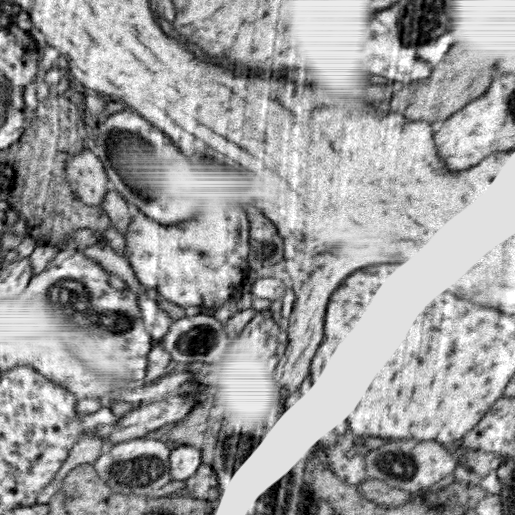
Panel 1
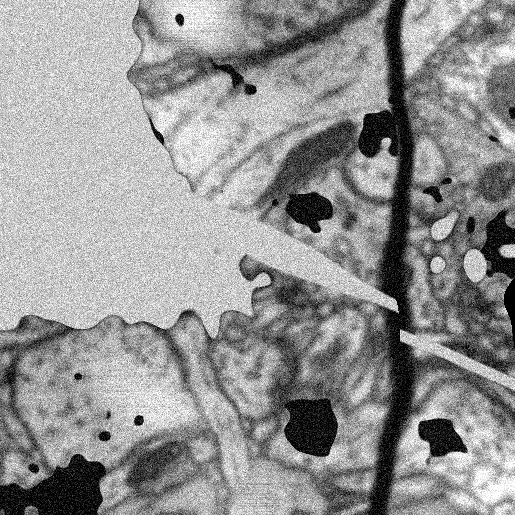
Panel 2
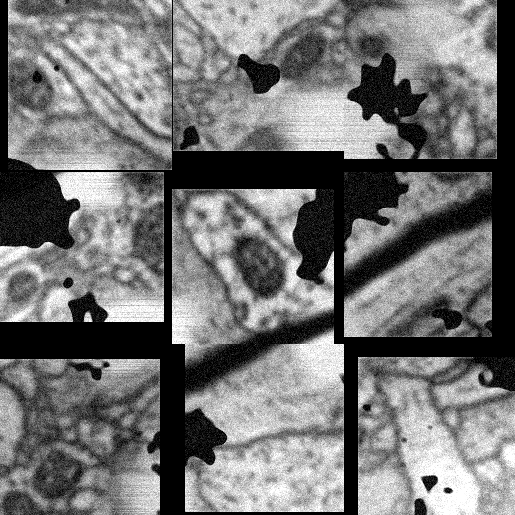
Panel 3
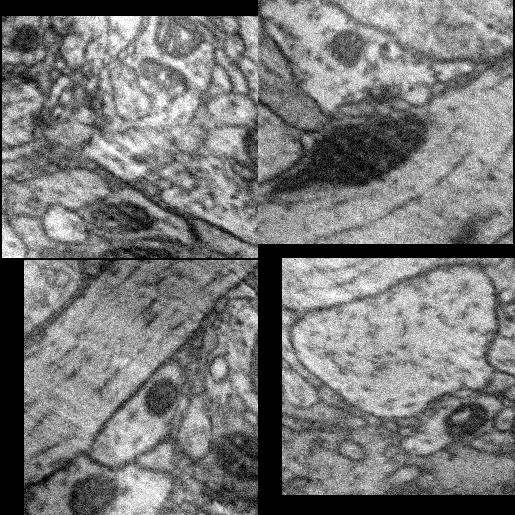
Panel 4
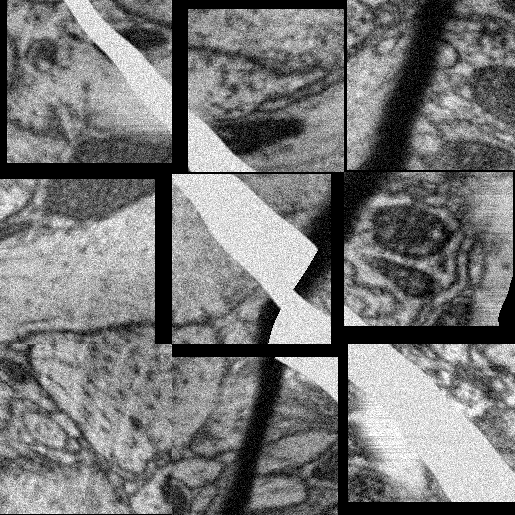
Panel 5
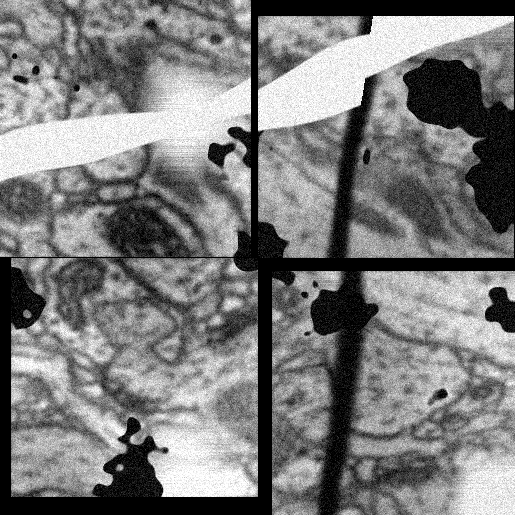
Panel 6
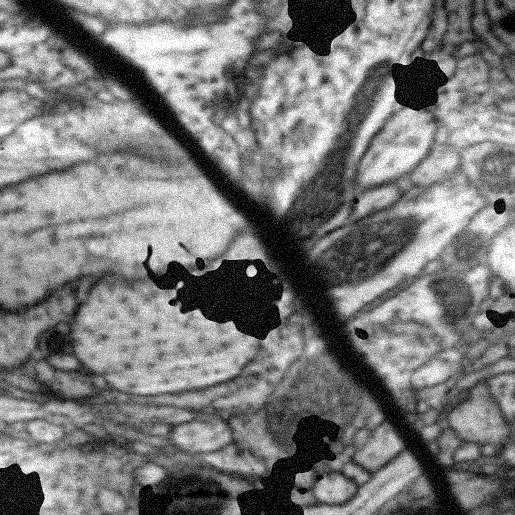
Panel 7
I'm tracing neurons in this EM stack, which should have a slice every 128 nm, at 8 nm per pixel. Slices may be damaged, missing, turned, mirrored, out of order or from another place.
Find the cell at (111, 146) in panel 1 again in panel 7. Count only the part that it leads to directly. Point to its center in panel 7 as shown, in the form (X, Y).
(405, 140)

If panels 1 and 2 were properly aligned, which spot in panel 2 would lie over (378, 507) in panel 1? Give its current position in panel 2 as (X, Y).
(168, 493)

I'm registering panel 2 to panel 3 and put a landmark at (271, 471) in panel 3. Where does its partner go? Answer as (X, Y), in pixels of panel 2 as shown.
(93, 361)

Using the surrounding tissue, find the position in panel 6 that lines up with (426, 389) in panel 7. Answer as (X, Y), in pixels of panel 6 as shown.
(85, 356)

